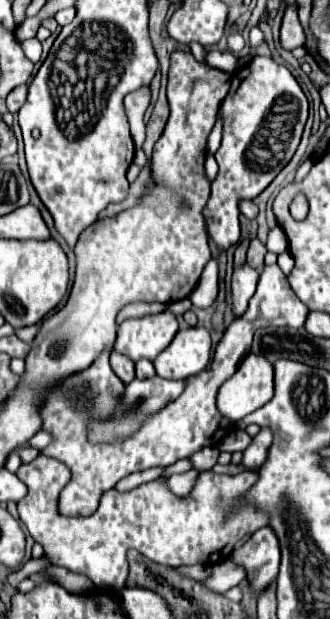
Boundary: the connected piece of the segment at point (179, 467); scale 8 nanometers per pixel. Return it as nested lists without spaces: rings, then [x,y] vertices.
[[[179,460],[179,462],[175,462],[173,466],[169,466],[157,480],[167,480],[171,474],[175,474],[175,472],[187,472],[191,468],[191,462],[189,460]]]

